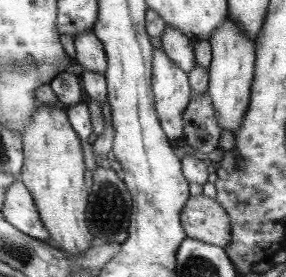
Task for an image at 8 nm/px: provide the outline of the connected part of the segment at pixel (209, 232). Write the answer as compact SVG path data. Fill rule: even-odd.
M190 196L182 209L181 222L190 239L226 247L233 239L232 219L215 198Z

